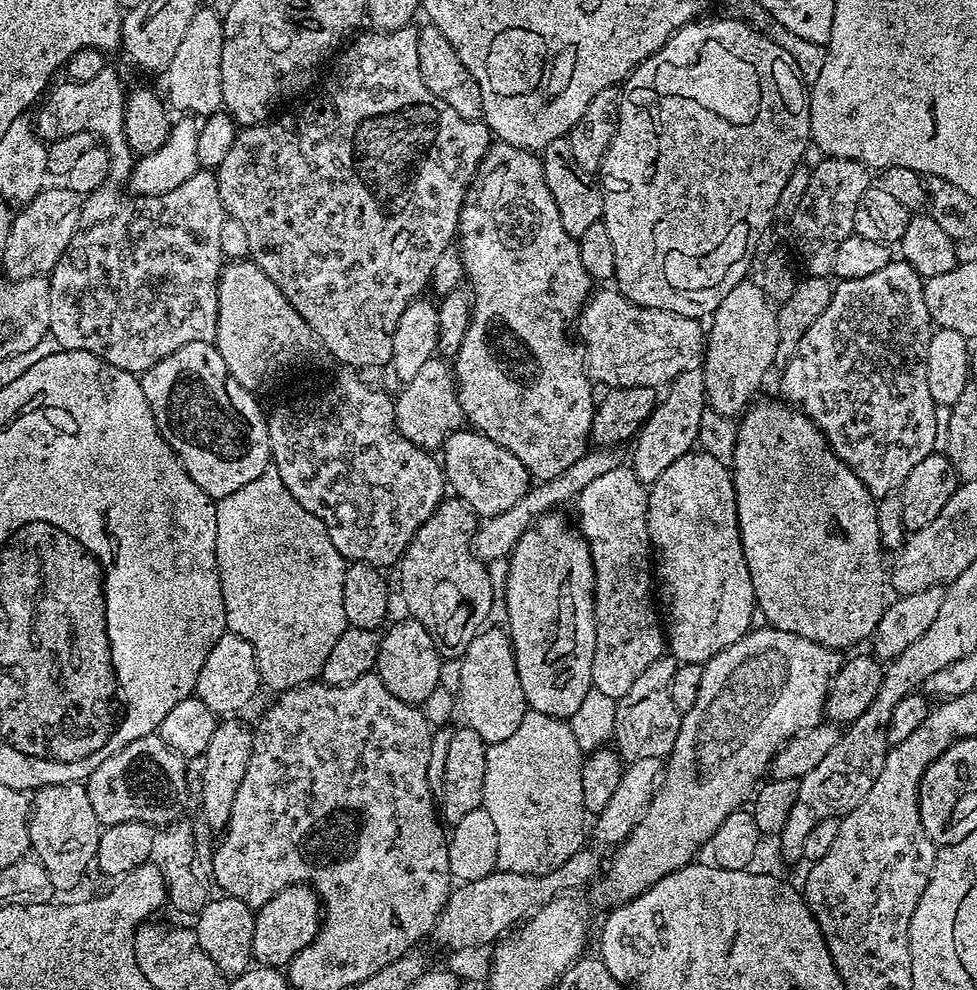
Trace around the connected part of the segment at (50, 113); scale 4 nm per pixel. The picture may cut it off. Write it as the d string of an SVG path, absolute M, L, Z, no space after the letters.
M105 66L90 78L90 82L68 80L63 83L48 97L43 97L44 105L34 116L37 136L45 142L79 132L91 132L99 139L101 136L108 149L110 170L104 184L87 193L80 210L80 227L76 229L76 236L70 238L70 246L66 246L62 258L58 258L51 270L48 330L61 349L89 352L100 356L110 366L143 374L150 366L162 362L162 358L190 342L215 341L222 269L220 239L224 236L226 221L216 174L212 170L197 170L182 182L182 186L175 186L168 193L127 196L120 184L127 185L131 181L134 153L124 137L126 92L124 96L119 74L111 66Z

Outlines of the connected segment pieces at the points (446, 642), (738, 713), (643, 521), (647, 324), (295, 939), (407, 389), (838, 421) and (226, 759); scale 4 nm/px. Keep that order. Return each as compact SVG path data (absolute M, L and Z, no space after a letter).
M445 498L432 518L420 527L418 534L414 534L410 546L398 561L400 592L404 595L407 615L432 635L432 641L439 646L440 655L444 658L463 656L471 640L485 627L484 619L492 612L492 578L486 570L487 565L477 559L471 550L473 533L477 527L476 513L463 500Z
M753 627L744 636L738 638L736 642L711 656L701 667L698 694L691 706L681 715L680 729L676 739L674 739L673 749L670 750L663 761L662 775L657 783L652 801L648 803L648 811L628 831L628 836L620 844L615 845L613 852L616 853L609 860L606 860L606 867L602 872L602 880L604 876L604 900L608 903L608 906L619 906L628 903L635 896L641 896L651 884L657 884L662 878L666 878L666 874L674 874L680 868L685 868L686 865L693 863L697 859L700 848L711 838L714 830L718 830L718 826L722 826L722 822L726 822L728 815L737 811L743 805L740 803L744 799L745 803L753 795L754 789L761 783L762 777L760 775L763 772L765 775L769 771L771 762L779 748L791 736L797 736L800 732L807 730L807 728L812 728L814 725L821 723L828 703L828 686L832 683L832 677L835 676L842 663L841 653L835 648L820 644L810 638L802 638L798 634L790 634L781 628L763 627Z
M621 466L614 470L609 470L606 474L602 474L598 478L594 478L594 482L590 482L590 486L586 486L580 495L575 497L574 505L576 504L576 516L580 519L578 523L578 531L583 536L588 549L592 555L592 575L594 577L594 607L596 610L596 645L594 646L594 658L592 659L592 687L602 694L608 695L614 700L618 700L626 694L634 680L652 662L666 652L666 632L662 627L661 617L658 615L657 605L654 603L654 553L652 543L648 537L648 488L645 481L637 478L631 467Z
M608 286L609 288L605 292L599 292L599 290L593 291L589 295L588 300L584 303L584 309L580 312L580 319L576 321L574 325L575 335L580 335L579 343L582 345L582 359L586 365L586 371L593 381L597 385L608 384L609 389L614 388L651 388L653 390L659 389L659 384L661 386L667 385L669 382L676 379L677 376L682 372L687 372L693 367L692 363L697 363L697 360L701 357L704 351L704 346L706 343L706 332L702 327L700 328L701 321L699 319L683 316L682 314L674 314L673 312L667 312L666 310L658 310L657 308L643 308L638 306L634 301L628 300L622 295L619 290L615 287Z
M291 884L286 890L278 890L270 902L255 909L254 942L252 943L252 958L257 965L269 968L283 969L291 964L293 958L314 938L320 929L322 905L316 889L310 884Z
M444 358L430 359L419 368L418 374L414 374L414 378L407 381L401 388L404 389L401 390L400 396L398 392L395 397L396 425L400 428L400 433L406 438L410 438L420 448L439 449L443 445L445 438L448 437L449 432L455 431L458 426L456 424L456 416L458 420L458 389L453 365Z
M900 258L893 259L886 266L882 266L882 270L874 270L874 274L866 274L866 278L840 280L832 289L830 306L826 306L826 310L822 310L822 314L814 318L814 324L810 326L810 330L806 330L806 334L802 334L802 338L795 341L793 348L796 349L793 350L792 357L784 368L784 377L780 380L785 396L783 399L803 412L824 433L824 439L828 441L832 451L852 469L854 475L876 498L883 498L903 489L910 470L914 470L914 466L918 466L922 458L932 455L938 448L936 438L938 405L936 399L930 394L928 381L928 347L932 341L934 319L930 310L927 309L926 298L923 297L924 283L922 277Z
M224 718L217 723L214 738L210 738L210 746L204 751L204 777L200 780L200 808L204 811L204 820L216 831L223 833L230 822L230 809L234 807L234 794L238 794L238 786L242 786L242 774L246 774L246 766L252 753L253 729L248 728L240 718Z

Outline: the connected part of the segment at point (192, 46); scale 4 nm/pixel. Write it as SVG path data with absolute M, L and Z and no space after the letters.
M197 7L195 14L190 18L182 40L178 42L178 50L166 70L168 76L167 99L180 104L191 96L220 95L220 63L222 62L222 42L224 41L224 21L221 13L212 8Z

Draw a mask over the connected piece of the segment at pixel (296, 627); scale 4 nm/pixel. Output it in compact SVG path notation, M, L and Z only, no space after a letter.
M268 467L254 482L246 482L242 490L234 490L226 498L222 498L216 504L216 538L215 538L216 566L220 572L220 589L223 594L224 613L227 620L227 631L246 638L255 648L256 664L259 667L261 683L271 686L274 692L281 692L286 689L300 687L319 677L323 665L330 650L334 648L336 640L349 627L348 619L345 616L345 606L342 603L342 586L345 582L345 570L347 561L334 549L329 534L326 533L325 524L314 514L306 511L295 498L290 494L277 474L275 467Z

